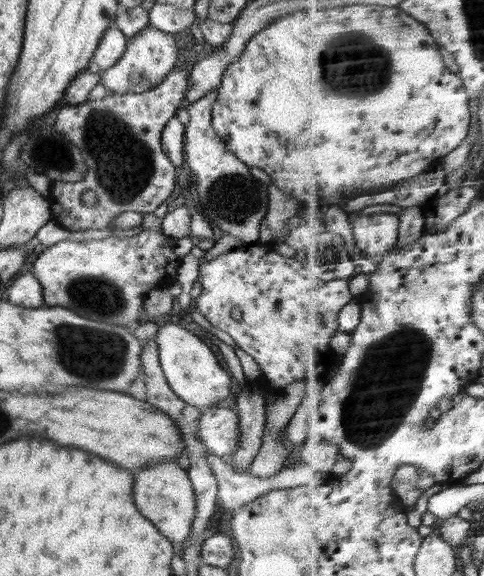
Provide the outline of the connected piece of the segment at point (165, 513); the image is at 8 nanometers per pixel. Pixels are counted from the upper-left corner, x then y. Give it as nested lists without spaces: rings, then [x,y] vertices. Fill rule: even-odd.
[[[170,459],[145,466],[145,469],[131,476],[134,481],[135,506],[139,508],[140,513],[151,520],[157,530],[172,544],[183,544],[196,517],[196,498],[187,472],[182,470],[175,460]]]

